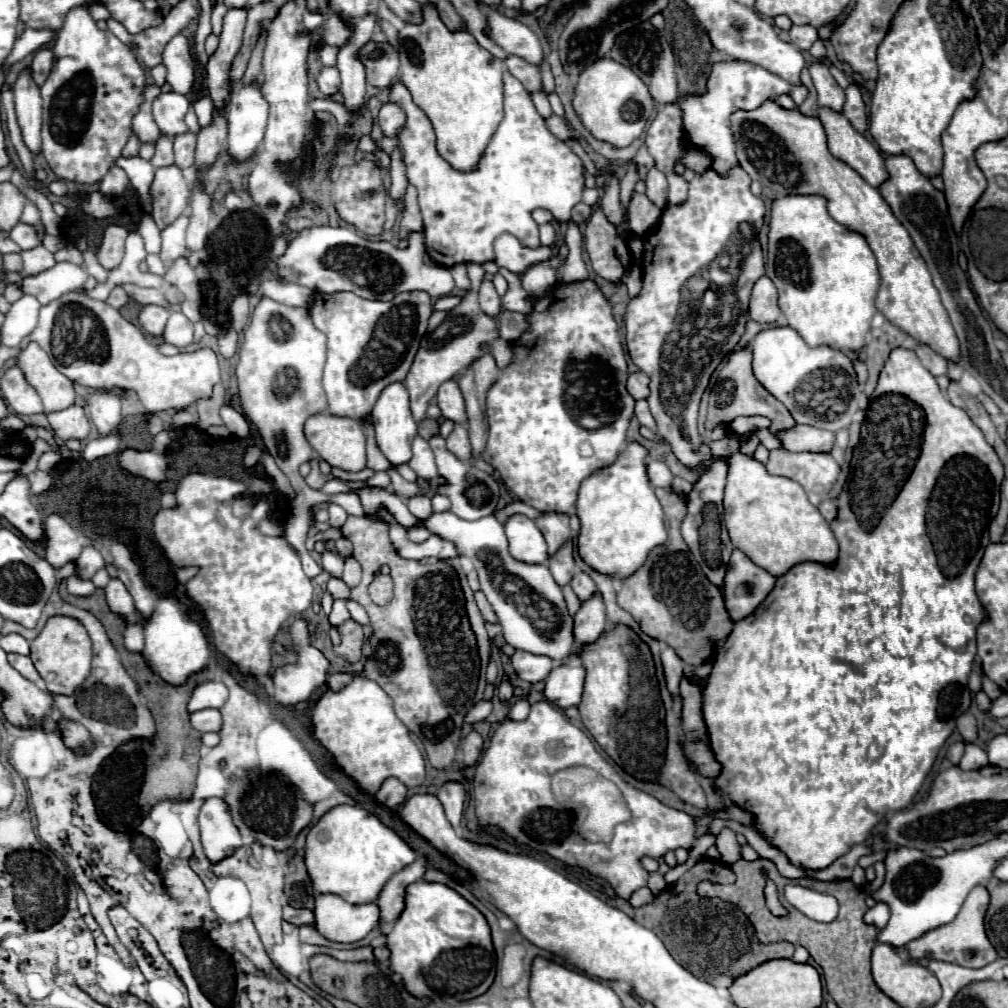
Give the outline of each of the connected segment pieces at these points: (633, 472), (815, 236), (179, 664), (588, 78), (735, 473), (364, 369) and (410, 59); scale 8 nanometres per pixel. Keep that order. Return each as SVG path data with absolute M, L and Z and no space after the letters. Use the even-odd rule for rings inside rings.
M627 442L627 446L621 450L621 454L611 466L593 472L589 478L581 482L577 498L577 516L581 520L581 532L577 538L577 546L579 546L579 556L597 572L611 576L629 576L637 568L641 568L641 564L645 564L649 552L655 546L667 540L663 508L647 476L647 464L645 464L647 454L649 454L647 448L641 446L639 442Z
M783 196L775 198L769 222L769 254L765 262L767 276L779 292L779 308L789 326L797 330L809 346L829 344L839 350L859 350L865 346L865 334L875 310L875 296L879 290L877 260L867 238L851 228L835 222L827 212L827 198L823 196Z
M159 598L155 612L145 620L145 650L143 658L149 668L169 684L183 684L187 676L203 670L209 664L211 648L207 636L179 598Z
M601 58L579 74L573 108L583 126L597 140L609 142L613 146L629 146L647 126L647 120L655 108L655 100L651 98L643 80L631 68L617 64L613 58Z
M731 452L729 458L729 476L727 476L727 486L725 486L725 524L731 536L731 542L735 548L743 550L757 566L765 568L773 576L783 576L789 568L793 568L799 562L823 562L823 564L833 564L837 560L837 540L833 532L829 530L829 524L825 518L819 514L819 510L809 504L805 490L801 484L795 480L789 480L785 476L773 476L767 472L767 468L755 460L753 456L745 456L741 452Z
M335 292L315 294L309 312L313 324L327 336L323 386L329 412L335 416L361 418L373 410L379 392L387 384L405 380L421 336L425 334L433 304L427 292L401 292L401 296L389 302L365 300L353 292Z
M423 4L423 6L421 6L421 16L423 16L423 22L419 22L419 24L405 22L405 26L399 30L401 82L409 88L409 92L411 92L411 96L413 96L415 104L429 116L429 120L431 120L431 124L433 124L433 128L435 128L435 134L437 134L437 150L439 150L439 154L441 154L453 168L463 170L463 172L469 172L469 170L473 170L473 168L477 166L477 162L479 162L479 158L481 158L481 154L483 154L483 150L485 150L489 138L493 136L493 132L497 130L499 122L503 120L503 80L501 80L501 70L497 68L499 62L493 60L493 54L489 54L485 48L481 48L481 46L477 44L477 40L471 36L471 32L467 32L467 30L455 30L455 32L451 32L451 30L443 24L443 20L441 20L441 16L439 16L435 4Z

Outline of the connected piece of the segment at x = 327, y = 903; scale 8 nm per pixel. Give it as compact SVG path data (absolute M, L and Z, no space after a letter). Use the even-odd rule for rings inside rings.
M337 894L315 898L315 928L333 942L363 940L379 926L379 908L371 904L349 904Z

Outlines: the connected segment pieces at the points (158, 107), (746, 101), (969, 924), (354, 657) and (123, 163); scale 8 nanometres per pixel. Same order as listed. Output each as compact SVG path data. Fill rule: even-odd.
M159 94L153 102L153 120L157 122L159 130L169 136L177 136L187 132L185 114L191 108L191 100L183 94Z
M733 60L729 64L715 64L711 70L711 78L707 82L707 94L679 98L679 104L683 108L683 130L687 132L687 144L711 154L715 158L713 170L717 170L719 174L727 174L733 166L737 166L735 140L729 128L729 114L737 108L753 110L765 98L775 100L779 94L789 94L795 100L795 104L801 104L809 96L809 90L803 84L789 84L781 80L777 74L771 74L769 70L757 64L739 60Z
M979 884L977 888L973 888L973 892L969 892L963 908L959 910L959 914L953 922L943 924L941 928L933 928L933 930L925 932L925 936L919 936L917 940L911 940L907 944L911 958L913 960L935 958L935 960L943 960L943 962L951 962L951 964L961 964L967 968L983 968L983 966L991 964L993 960L997 960L997 950L993 948L993 944L989 942L987 932L985 932L987 908L989 908L989 892L983 884Z
M339 630L341 644L333 650L345 658L347 662L357 662L361 658L361 644L363 644L363 632L351 632L351 630Z
M121 156L115 164L127 172L129 180L133 182L135 190L139 192L139 202L143 204L145 212L149 212L149 208L153 204L153 196L149 196L149 184L153 182L153 172L155 172L151 162L143 160L141 156L129 156L129 158Z

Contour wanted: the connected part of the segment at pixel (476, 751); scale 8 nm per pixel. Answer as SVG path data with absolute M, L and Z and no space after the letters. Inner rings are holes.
M471 730L463 740L463 762L465 762L465 766L475 764L481 756L481 750L483 750L483 738L475 730Z

